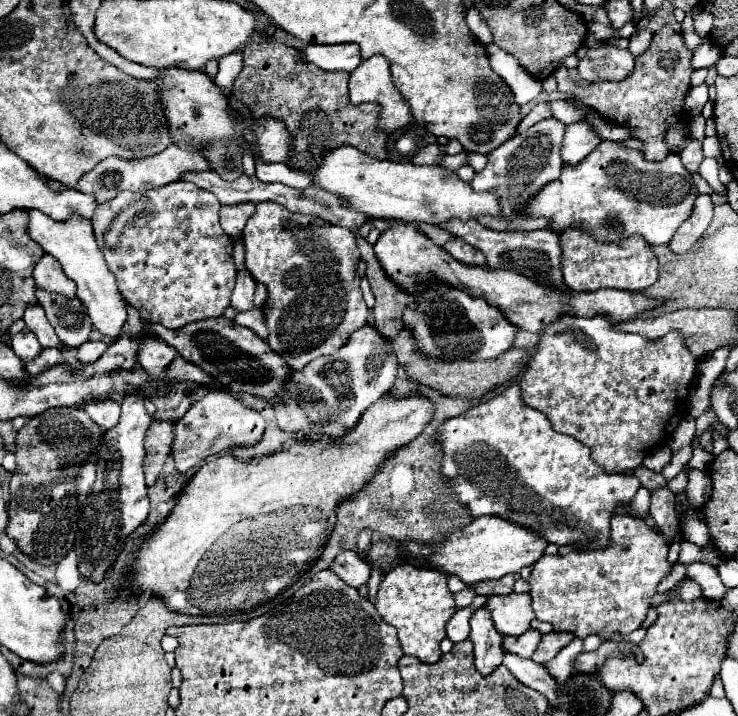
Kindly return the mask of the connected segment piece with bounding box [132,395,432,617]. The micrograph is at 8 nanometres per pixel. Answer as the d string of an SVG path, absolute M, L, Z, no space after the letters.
M386 395L376 401L376 405L364 413L360 425L340 441L296 441L290 449L268 455L260 463L240 461L232 455L210 457L178 495L176 507L166 521L140 545L132 565L134 585L138 591L154 589L154 595L164 597L168 609L186 615L228 617L238 603L246 605L256 599L270 601L302 579L318 561L334 529L334 509L338 501L358 493L364 481L376 473L378 461L388 457L392 449L414 441L430 419L432 403L426 397L394 399Z

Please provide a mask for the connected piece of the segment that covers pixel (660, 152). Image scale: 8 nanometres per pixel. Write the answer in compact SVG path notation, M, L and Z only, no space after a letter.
M666 25L654 33L648 51L636 57L634 71L618 83L604 81L578 87L568 77L568 69L564 65L560 65L558 71L554 71L554 77L562 93L596 109L610 123L628 129L632 139L642 141L644 143L642 153L646 161L664 161L670 155L668 145L664 143L668 129L676 123L688 121L688 115L684 113L684 97L688 95L690 89L690 75L692 75L690 61L692 61L692 51L686 47L682 35L676 33L670 25Z

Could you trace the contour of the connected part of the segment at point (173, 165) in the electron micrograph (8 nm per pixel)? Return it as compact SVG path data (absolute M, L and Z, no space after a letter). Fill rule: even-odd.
M170 145L164 153L148 157L148 159L136 159L136 161L124 161L118 157L110 157L100 161L92 173L84 175L84 181L80 181L80 191L94 195L98 203L106 203L116 197L118 191L142 191L142 189L158 189L168 183L180 181L180 175L186 171L206 171L208 163L204 157L194 149L182 149L180 145Z

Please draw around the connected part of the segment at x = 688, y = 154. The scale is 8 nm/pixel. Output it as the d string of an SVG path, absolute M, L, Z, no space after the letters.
M690 139L686 143L686 147L682 149L682 153L680 153L680 159L682 159L682 165L686 167L688 173L692 173L692 175L698 173L698 167L700 167L700 163L704 159L704 155L702 155L702 141Z

